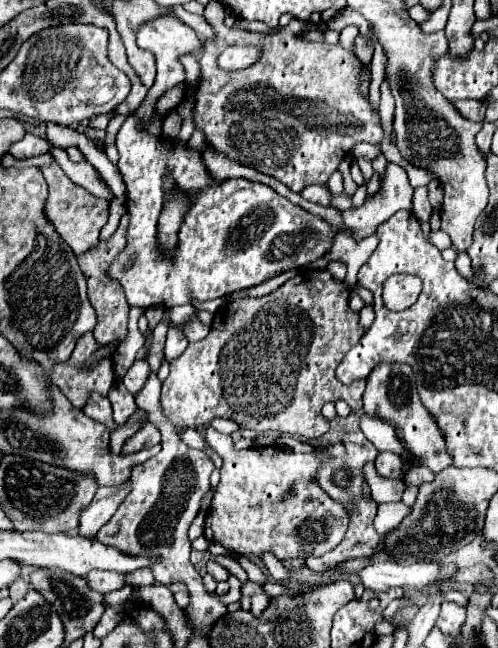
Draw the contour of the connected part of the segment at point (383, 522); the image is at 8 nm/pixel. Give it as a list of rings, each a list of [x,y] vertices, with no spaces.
[[[403,502],[379,504],[377,516],[375,516],[375,530],[377,530],[377,534],[379,536],[387,536],[389,530],[393,532],[403,522],[405,514],[409,514],[409,508],[403,506]]]

